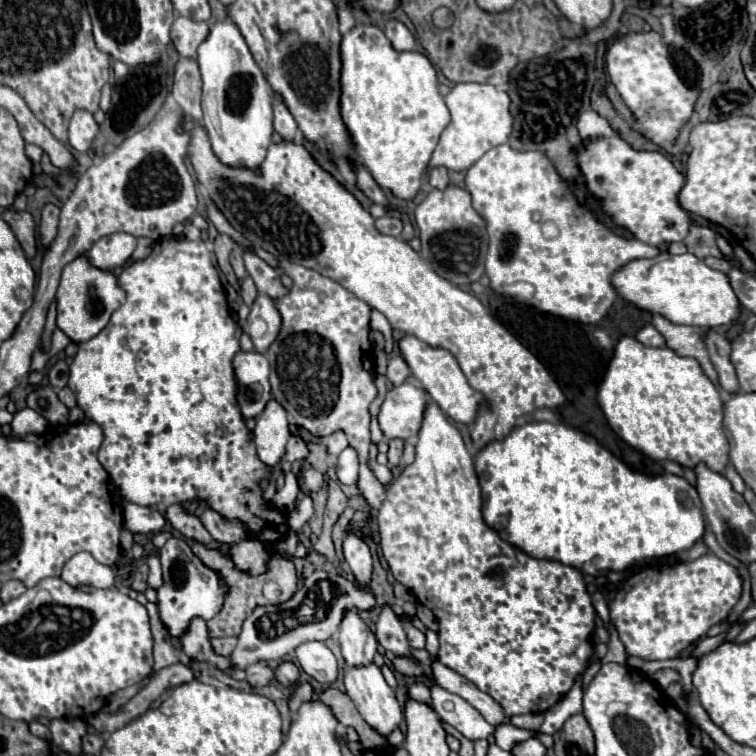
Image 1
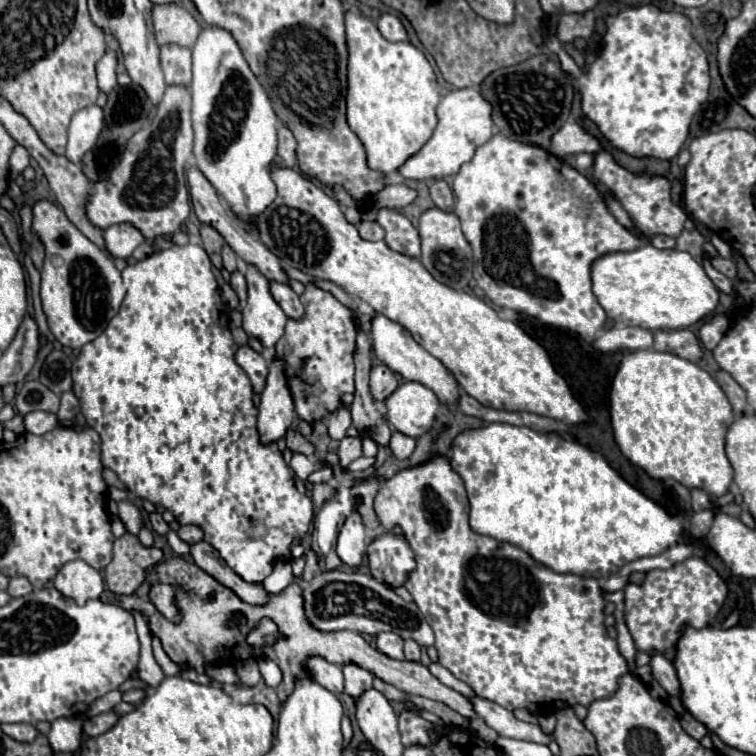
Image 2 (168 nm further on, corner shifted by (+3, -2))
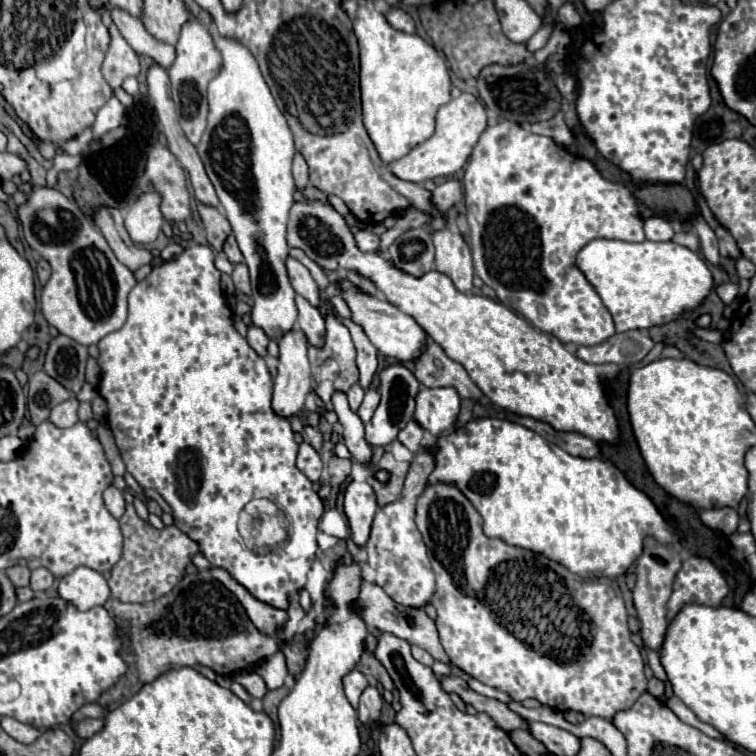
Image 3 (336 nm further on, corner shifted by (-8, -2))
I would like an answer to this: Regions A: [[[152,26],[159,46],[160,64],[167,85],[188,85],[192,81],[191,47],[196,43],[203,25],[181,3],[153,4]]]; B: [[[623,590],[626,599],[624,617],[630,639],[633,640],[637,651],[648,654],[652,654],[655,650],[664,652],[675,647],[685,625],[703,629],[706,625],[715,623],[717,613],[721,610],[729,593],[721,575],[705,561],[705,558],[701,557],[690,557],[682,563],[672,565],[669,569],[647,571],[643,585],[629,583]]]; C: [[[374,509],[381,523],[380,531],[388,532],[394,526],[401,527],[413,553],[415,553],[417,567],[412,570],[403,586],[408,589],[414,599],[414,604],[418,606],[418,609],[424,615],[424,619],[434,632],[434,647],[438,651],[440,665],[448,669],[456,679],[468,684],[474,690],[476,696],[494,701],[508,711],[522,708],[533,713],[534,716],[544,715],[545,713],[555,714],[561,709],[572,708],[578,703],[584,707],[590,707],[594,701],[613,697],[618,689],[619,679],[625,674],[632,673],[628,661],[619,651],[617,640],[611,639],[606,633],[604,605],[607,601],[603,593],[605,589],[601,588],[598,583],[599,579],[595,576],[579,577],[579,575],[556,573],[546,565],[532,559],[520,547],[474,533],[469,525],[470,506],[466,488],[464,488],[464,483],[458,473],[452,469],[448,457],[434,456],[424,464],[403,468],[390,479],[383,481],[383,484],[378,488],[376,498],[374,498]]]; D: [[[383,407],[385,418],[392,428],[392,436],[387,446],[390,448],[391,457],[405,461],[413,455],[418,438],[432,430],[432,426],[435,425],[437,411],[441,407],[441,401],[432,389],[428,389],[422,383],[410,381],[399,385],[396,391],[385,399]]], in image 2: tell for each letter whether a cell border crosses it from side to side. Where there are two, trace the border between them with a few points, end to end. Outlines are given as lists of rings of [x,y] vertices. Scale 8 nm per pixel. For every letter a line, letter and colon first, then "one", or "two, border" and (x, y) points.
A: two, border (159, 46), (166, 43), (175, 43), (190, 48)
B: one
C: one
D: two, border (392, 429), (412, 436), (416, 440)

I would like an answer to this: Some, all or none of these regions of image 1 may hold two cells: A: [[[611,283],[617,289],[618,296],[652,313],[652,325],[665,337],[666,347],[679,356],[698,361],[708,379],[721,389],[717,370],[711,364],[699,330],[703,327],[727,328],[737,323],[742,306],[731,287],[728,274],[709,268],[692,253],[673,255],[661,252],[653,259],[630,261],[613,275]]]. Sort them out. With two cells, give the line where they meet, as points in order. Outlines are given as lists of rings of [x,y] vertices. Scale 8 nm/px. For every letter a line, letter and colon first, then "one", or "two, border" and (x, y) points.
A: two, border (652, 314), (662, 314), (675, 323), (688, 324), (699, 329)

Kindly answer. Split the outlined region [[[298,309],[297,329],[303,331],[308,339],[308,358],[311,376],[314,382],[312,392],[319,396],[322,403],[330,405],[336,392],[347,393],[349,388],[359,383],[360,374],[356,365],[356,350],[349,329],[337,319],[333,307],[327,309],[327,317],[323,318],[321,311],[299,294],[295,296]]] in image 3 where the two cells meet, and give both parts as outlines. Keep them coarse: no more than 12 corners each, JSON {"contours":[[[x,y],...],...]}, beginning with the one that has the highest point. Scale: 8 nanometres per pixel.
{"contours":[[[299,294],[297,329],[320,346],[326,332],[321,311]],[[331,306],[307,342],[312,392],[328,406],[360,379],[353,338]]]}

